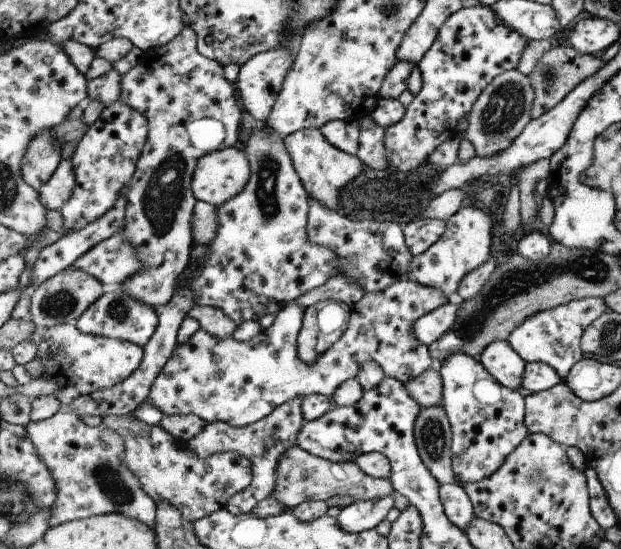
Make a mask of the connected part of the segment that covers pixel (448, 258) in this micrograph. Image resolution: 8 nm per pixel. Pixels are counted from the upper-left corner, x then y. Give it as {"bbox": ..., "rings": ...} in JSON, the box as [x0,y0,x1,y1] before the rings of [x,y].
{"bbox":[408,207,490,299],"rings":[[[462,207],[447,221],[445,234],[426,253],[412,258],[408,275],[412,281],[441,289],[449,299],[457,299],[464,276],[488,259],[490,247],[490,217],[473,207]]]}

